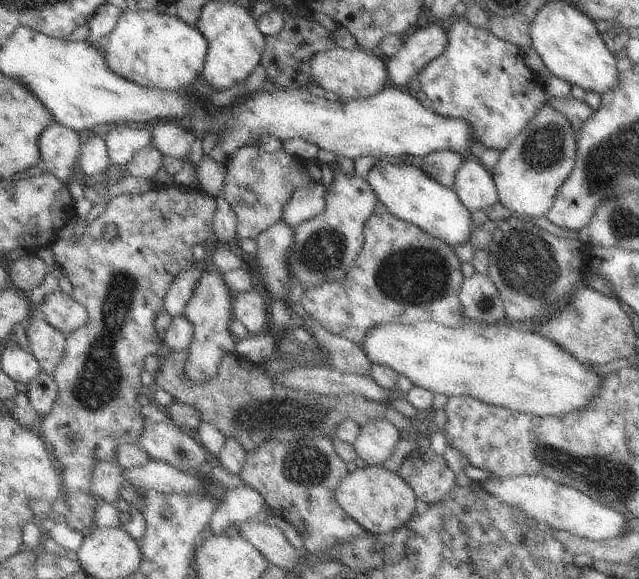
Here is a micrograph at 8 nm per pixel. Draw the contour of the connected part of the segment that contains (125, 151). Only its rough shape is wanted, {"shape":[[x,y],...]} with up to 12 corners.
{"shape":[[133,125],[105,130],[109,164],[128,162],[152,141]]}

